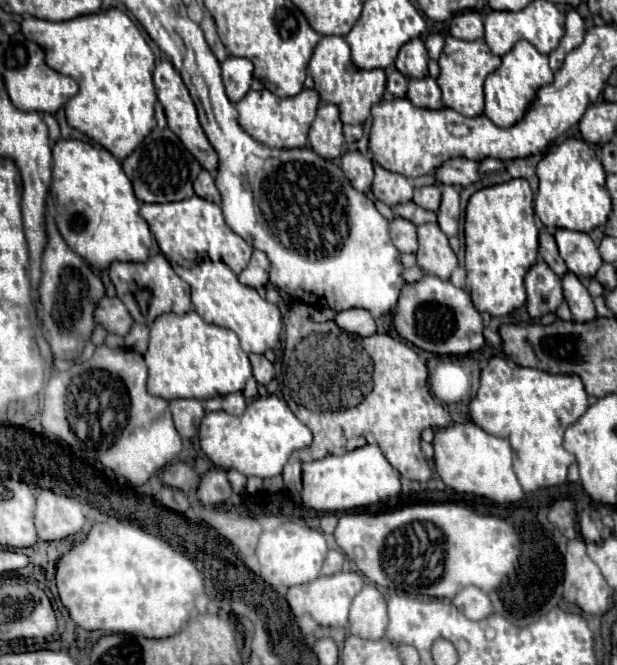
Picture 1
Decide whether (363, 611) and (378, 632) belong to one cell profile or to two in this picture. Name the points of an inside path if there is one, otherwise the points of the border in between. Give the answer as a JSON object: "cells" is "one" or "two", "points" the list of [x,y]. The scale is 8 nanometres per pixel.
{"cells":"one","points":[[376,619]]}

